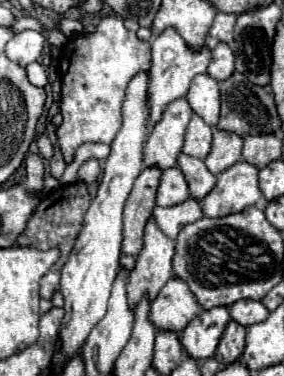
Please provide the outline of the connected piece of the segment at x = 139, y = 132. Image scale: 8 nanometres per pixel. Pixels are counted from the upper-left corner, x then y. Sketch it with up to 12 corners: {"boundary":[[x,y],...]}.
{"boundary":[[148,71],[122,101],[122,129],[62,269],[66,359],[104,317],[120,267],[122,211],[150,119]]}

